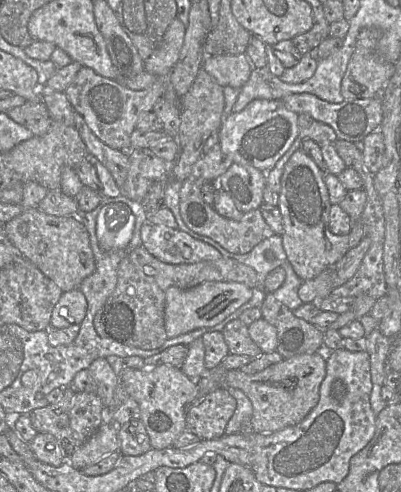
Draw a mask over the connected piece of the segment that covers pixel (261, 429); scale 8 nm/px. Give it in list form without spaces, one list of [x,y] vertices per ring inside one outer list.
[[[322,351],[297,355],[282,359],[255,374],[246,374],[239,370],[230,370],[225,373],[225,388],[241,390],[250,400],[252,415],[249,420],[249,429],[254,433],[273,433],[301,422],[316,406],[319,400],[320,385],[326,375],[326,354]]]

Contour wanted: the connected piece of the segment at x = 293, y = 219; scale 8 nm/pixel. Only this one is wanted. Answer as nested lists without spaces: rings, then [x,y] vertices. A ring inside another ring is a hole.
[[[299,148],[284,165],[280,179],[277,207],[283,221],[282,246],[286,260],[302,281],[315,278],[328,267],[334,267],[364,237],[364,228],[359,221],[354,221],[348,234],[334,235],[329,231],[328,213],[332,204],[323,180],[325,173]]]

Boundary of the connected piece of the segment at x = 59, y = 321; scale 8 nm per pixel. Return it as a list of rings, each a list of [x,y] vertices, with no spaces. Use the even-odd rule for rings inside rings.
[[[79,288],[63,292],[53,309],[50,325],[57,329],[80,325],[86,313],[87,300]]]

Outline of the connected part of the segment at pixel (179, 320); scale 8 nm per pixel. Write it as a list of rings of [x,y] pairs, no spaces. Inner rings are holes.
[[[206,281],[189,289],[171,286],[165,293],[164,324],[167,338],[219,324],[250,300],[252,289],[242,283]]]

